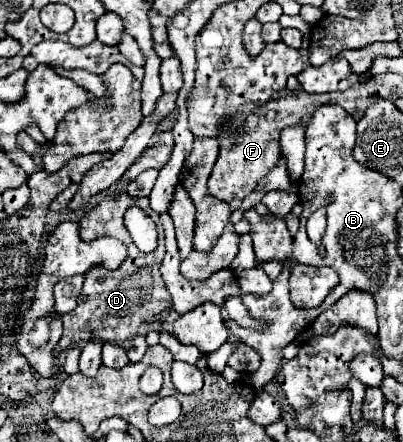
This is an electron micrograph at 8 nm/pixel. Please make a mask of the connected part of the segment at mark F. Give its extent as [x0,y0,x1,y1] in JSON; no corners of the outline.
[209,89,319,211]

